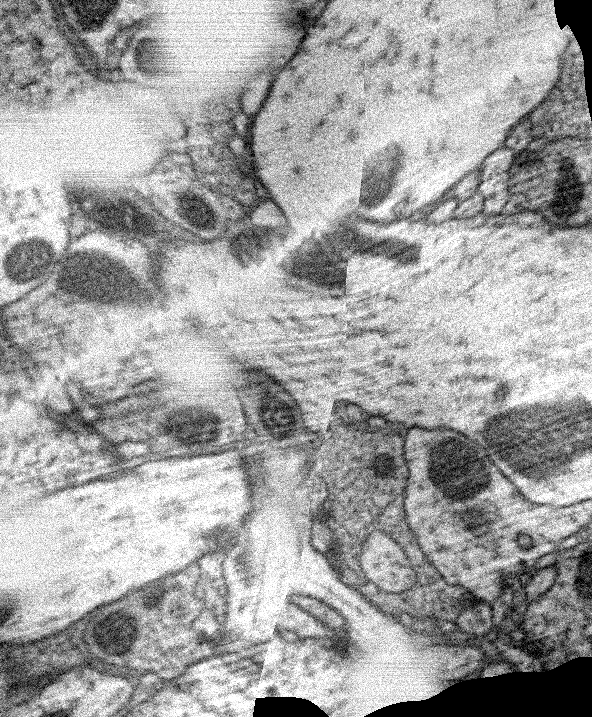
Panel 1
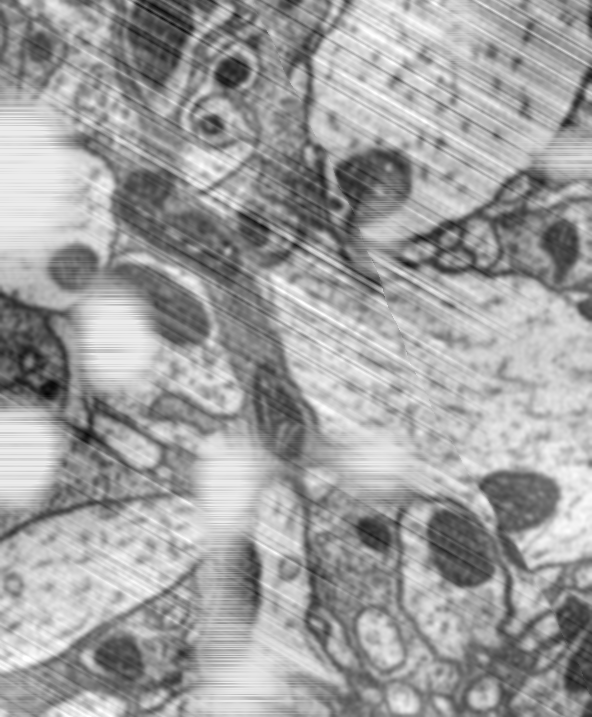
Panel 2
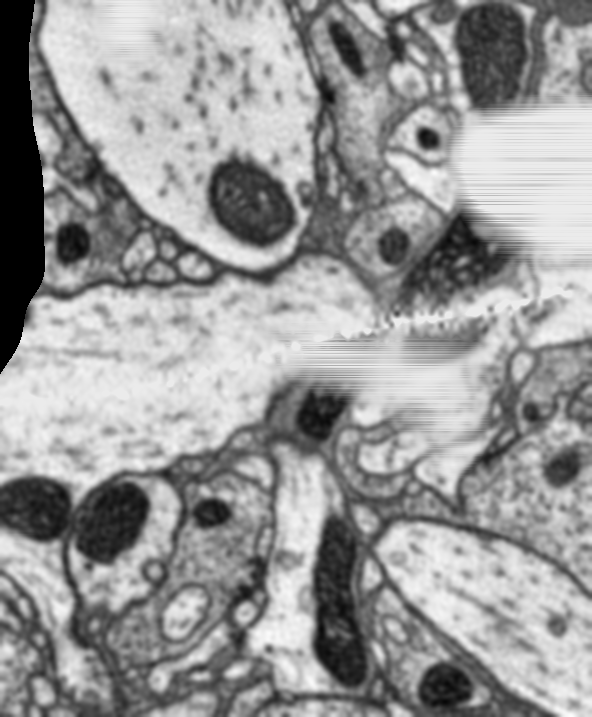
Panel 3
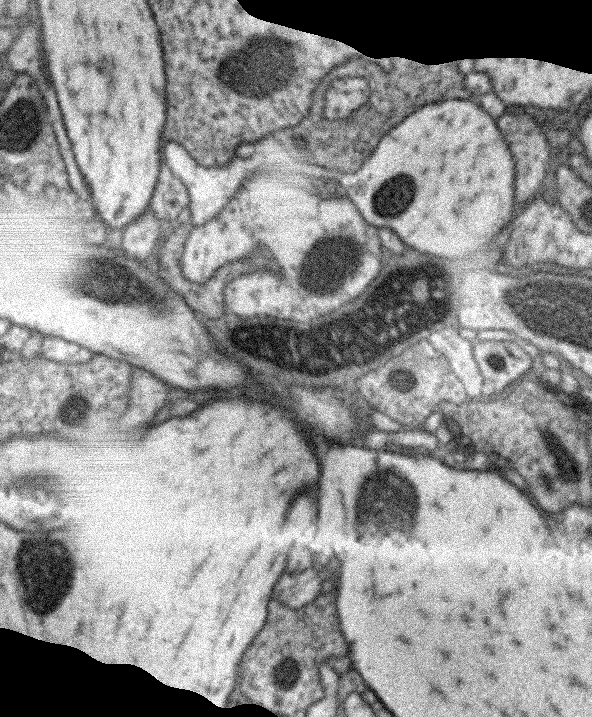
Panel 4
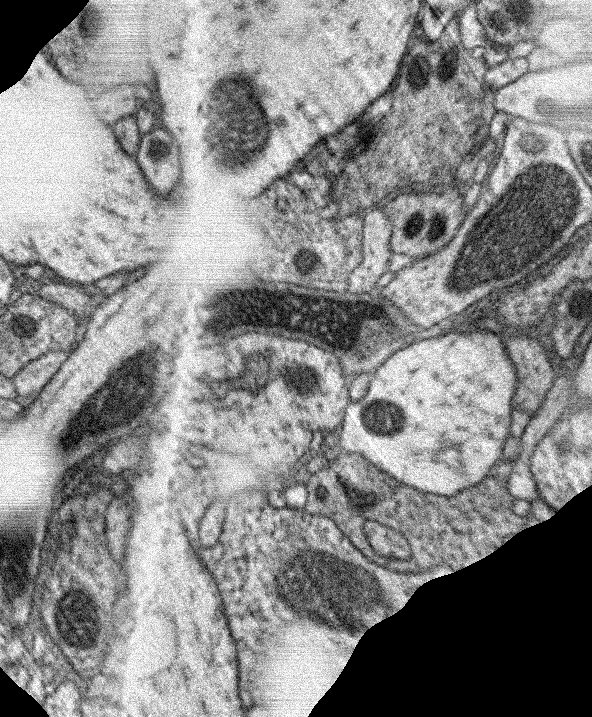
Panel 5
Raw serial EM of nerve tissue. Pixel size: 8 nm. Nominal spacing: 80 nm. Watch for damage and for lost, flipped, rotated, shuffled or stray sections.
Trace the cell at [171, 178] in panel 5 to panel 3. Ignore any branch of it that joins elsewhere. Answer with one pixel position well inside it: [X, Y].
[192, 265]

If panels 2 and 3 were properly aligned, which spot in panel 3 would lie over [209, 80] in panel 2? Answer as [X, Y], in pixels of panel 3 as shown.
[432, 93]

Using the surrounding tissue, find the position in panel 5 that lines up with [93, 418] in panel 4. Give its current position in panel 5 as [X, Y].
[31, 315]

